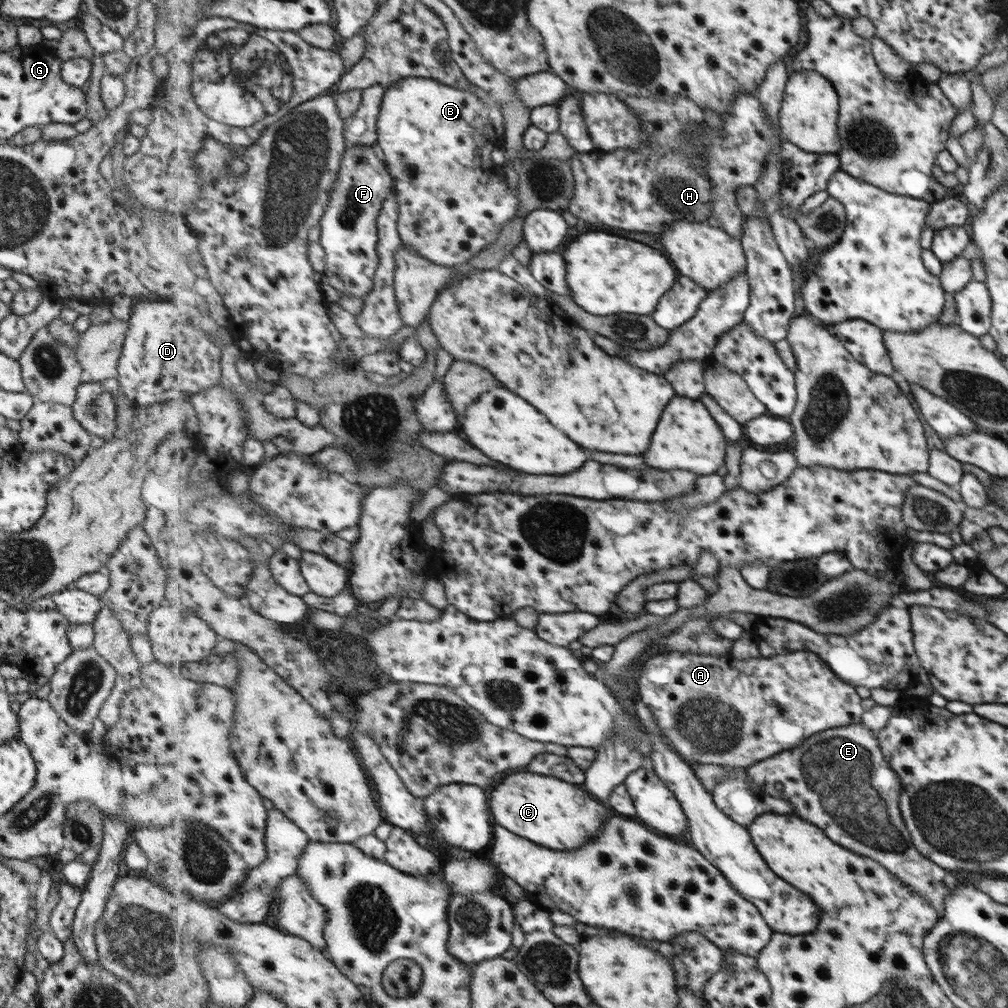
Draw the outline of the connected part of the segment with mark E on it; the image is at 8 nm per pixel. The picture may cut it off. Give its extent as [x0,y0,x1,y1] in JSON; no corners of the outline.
[746,724,961,915]

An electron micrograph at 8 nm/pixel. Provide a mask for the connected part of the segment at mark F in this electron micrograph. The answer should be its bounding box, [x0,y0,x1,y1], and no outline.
[319,146,395,296]

